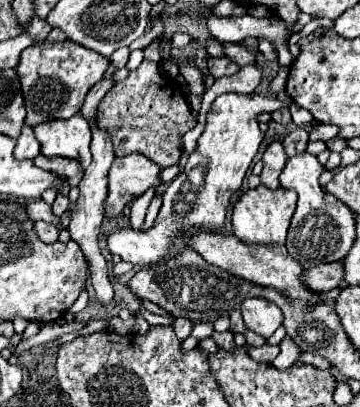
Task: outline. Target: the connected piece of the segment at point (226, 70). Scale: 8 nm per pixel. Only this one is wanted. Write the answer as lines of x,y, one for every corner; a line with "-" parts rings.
213,57
209,61
209,73
219,79
219,77
225,77
225,75
235,75
239,71
239,65
235,61
229,61
229,57

